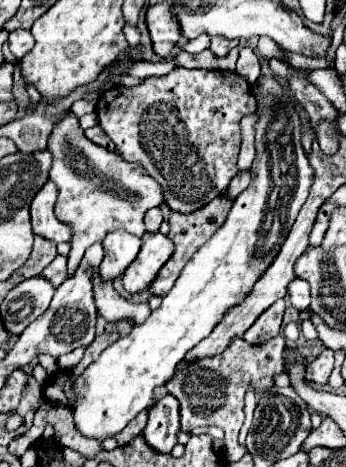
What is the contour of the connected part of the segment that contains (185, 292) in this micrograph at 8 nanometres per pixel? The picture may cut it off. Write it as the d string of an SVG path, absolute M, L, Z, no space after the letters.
M262 75L258 83L260 91L256 101L260 121L256 123L252 183L234 199L226 223L186 263L174 287L162 299L160 309L152 311L142 325L132 327L130 335L106 347L100 357L74 379L74 425L88 439L104 441L120 433L140 411L154 405L154 389L174 375L176 365L198 341L210 335L226 309L238 305L252 291L252 285L280 251L308 197L312 167L300 145L296 103L274 75Z

